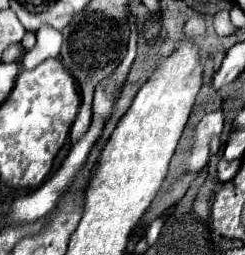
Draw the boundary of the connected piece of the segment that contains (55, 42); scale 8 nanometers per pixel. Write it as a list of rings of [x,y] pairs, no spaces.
[[[51,27],[39,29],[39,33],[37,33],[37,45],[31,51],[27,51],[25,57],[23,57],[23,69],[33,69],[39,63],[43,63],[45,59],[59,57],[61,45],[63,45],[61,31],[51,29]]]

